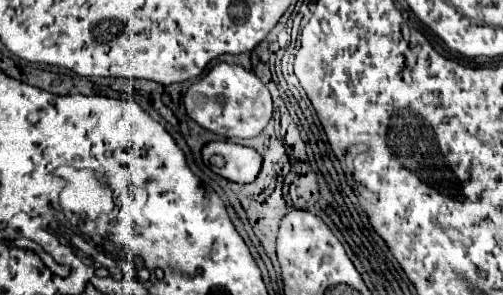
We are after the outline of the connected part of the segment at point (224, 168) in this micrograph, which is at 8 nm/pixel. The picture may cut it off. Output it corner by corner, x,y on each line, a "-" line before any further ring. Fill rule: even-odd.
208,142
202,158
212,172
238,184
254,182
262,168
262,156
254,148
234,142

